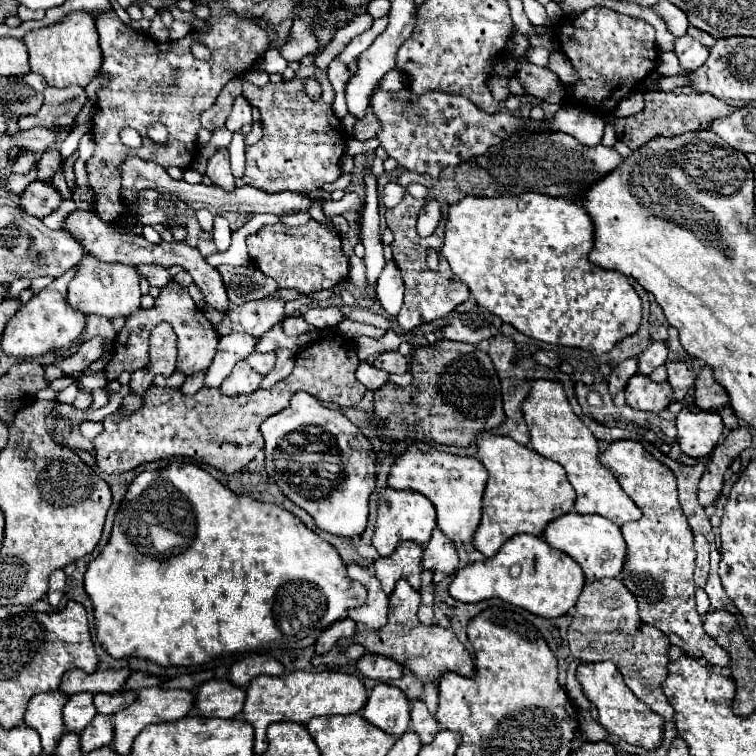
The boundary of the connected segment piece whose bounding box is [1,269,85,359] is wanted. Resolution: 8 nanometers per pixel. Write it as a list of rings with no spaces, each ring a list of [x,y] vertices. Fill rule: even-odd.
[[[75,269],[55,279],[49,287],[33,295],[25,305],[17,309],[17,313],[7,321],[1,339],[3,351],[7,355],[15,355],[21,359],[35,359],[45,353],[57,351],[61,347],[69,347],[83,333],[85,315],[67,303],[67,285],[73,277],[75,277]]]

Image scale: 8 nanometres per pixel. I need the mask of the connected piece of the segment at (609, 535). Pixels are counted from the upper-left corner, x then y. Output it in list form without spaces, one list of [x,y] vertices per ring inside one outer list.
[[[571,511],[571,513],[561,515],[559,519],[551,521],[545,527],[543,537],[551,547],[561,549],[569,557],[573,557],[577,563],[581,563],[581,569],[583,569],[587,581],[597,581],[603,577],[619,577],[621,575],[623,559],[627,553],[625,539],[621,537],[621,529],[601,515],[581,515],[581,513]]]

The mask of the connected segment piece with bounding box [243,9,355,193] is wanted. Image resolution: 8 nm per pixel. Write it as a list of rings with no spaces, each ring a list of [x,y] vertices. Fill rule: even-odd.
[[[341,9],[331,15],[321,15],[313,21],[313,33],[319,41],[315,53],[305,55],[301,59],[301,67],[291,81],[267,83],[265,87],[257,87],[253,83],[243,83],[243,97],[261,111],[261,127],[263,137],[253,147],[247,147],[247,169],[243,175],[243,183],[257,187],[267,193],[281,191],[319,191],[325,183],[337,181],[341,171],[341,159],[345,157],[347,131],[341,119],[333,113],[333,97],[335,91],[327,79],[327,71],[315,67],[315,55],[327,47],[339,29],[341,21],[351,21],[355,11]],[[315,75],[323,83],[323,97],[319,101],[311,101],[303,91],[303,81]]]

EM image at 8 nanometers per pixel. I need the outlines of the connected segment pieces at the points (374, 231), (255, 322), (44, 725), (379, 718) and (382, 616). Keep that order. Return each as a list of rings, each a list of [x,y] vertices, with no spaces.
[[[365,167],[365,199],[361,215],[361,243],[365,247],[365,265],[367,281],[375,285],[379,273],[383,271],[383,245],[379,239],[379,213],[377,213],[377,177],[371,173],[371,167]]]
[[[265,297],[261,301],[251,301],[251,303],[233,307],[225,313],[223,321],[215,329],[219,335],[243,331],[243,333],[251,333],[251,335],[261,337],[275,323],[281,323],[285,319],[283,305],[285,305],[283,299]]]
[[[45,691],[37,693],[27,707],[25,723],[41,735],[41,745],[47,755],[55,753],[55,747],[65,733],[63,707],[67,699],[69,697],[61,691]]]
[[[377,683],[363,709],[363,717],[385,733],[401,737],[409,729],[409,699],[399,687]]]
[[[349,563],[347,573],[351,579],[361,581],[367,587],[367,601],[361,607],[355,607],[349,611],[349,617],[357,623],[365,623],[371,629],[381,629],[387,623],[387,607],[389,607],[389,595],[385,595],[379,579],[371,569],[361,567],[359,563]]]

